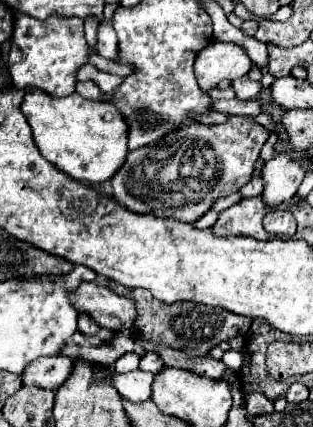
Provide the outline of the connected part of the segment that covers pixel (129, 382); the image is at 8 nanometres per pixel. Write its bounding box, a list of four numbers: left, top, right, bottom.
[94,365,154,403]

